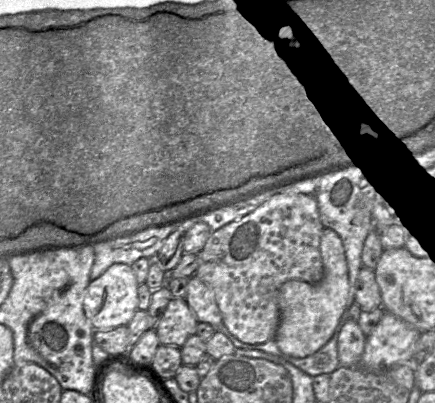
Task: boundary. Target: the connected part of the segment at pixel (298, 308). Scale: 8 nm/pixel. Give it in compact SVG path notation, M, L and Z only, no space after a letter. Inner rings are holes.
M323 229L320 252L324 277L319 283L293 279L279 288L280 322L274 339L287 356L305 358L316 353L331 339L346 308L350 290L348 265L342 240L332 229Z

